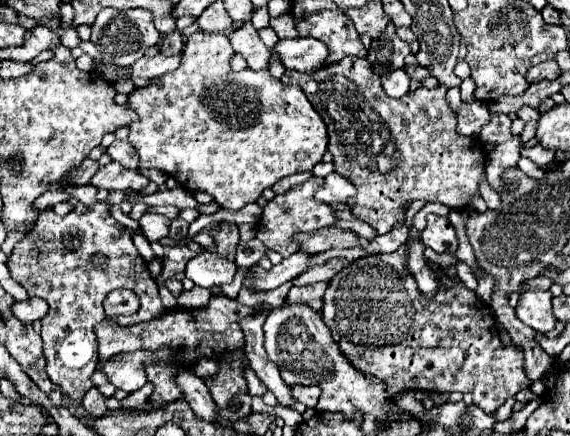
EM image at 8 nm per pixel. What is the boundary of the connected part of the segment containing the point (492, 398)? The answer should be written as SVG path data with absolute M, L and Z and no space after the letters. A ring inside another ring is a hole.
M405 244L391 254L359 258L335 274L329 280L321 314L343 356L353 364L353 368L387 384L389 394L409 390L443 394L469 392L475 404L483 412L491 414L505 402L507 396L513 396L531 384L523 372L523 350L513 344L503 346L491 308L483 304L473 290L465 288L459 278L457 288L441 288L433 300L425 300L425 296L417 292L417 282L409 276L409 272L405 272Z

